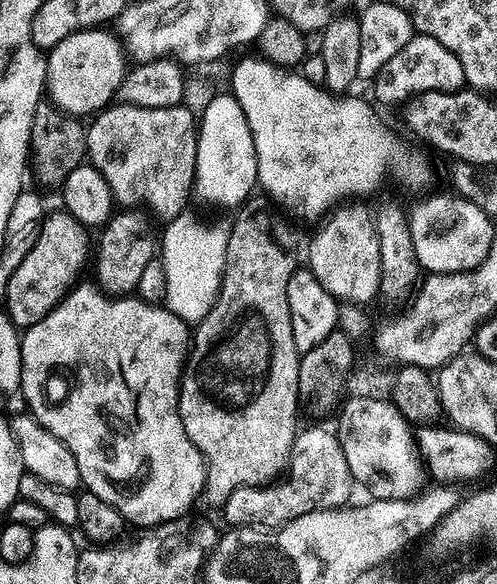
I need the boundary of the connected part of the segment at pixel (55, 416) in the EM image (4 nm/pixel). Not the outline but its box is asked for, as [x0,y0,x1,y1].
[20,282,206,526]

